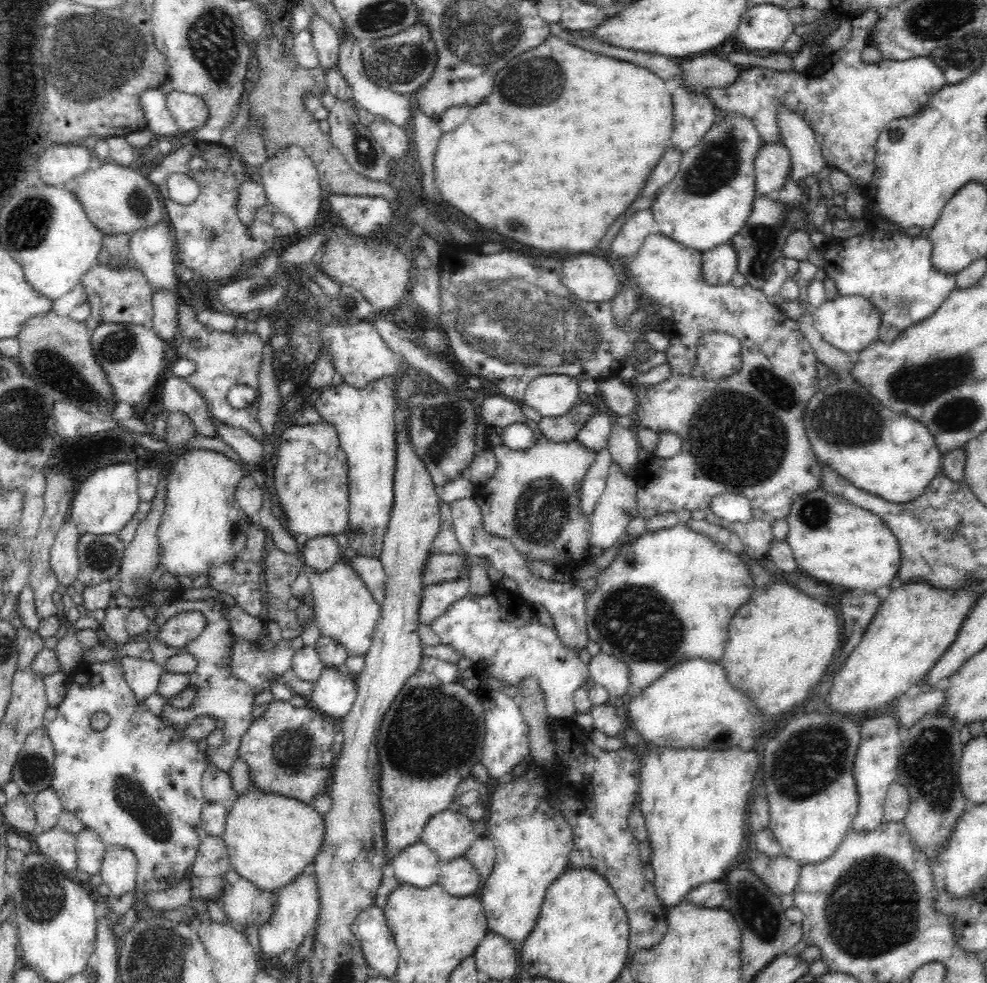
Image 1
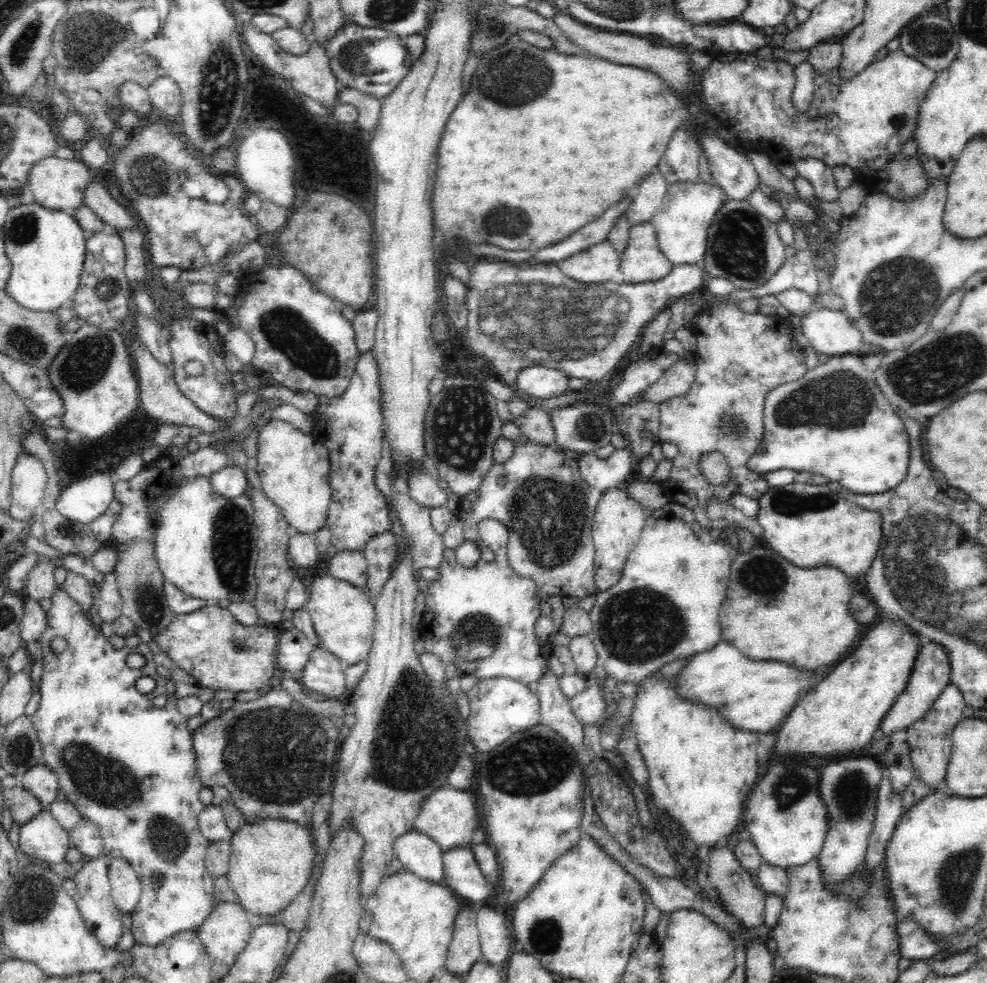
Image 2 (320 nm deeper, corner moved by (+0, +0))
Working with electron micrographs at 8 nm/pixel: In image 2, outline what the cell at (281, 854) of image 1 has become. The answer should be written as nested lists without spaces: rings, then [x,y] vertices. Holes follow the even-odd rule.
[[[280,818],[246,823],[230,839],[231,858],[226,872],[238,904],[256,916],[272,916],[284,910],[303,892],[313,871],[311,826]]]

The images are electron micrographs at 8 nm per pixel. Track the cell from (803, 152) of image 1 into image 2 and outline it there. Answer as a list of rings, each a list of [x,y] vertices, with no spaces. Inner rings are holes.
[[[815,158],[799,159],[794,163],[797,174],[812,183],[814,198],[824,202],[837,201],[841,189],[835,183],[833,170],[827,164]]]

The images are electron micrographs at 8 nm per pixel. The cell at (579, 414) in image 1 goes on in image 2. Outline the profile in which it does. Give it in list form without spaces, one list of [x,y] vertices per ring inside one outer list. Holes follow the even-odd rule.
[[[528,408],[512,421],[529,441],[541,445],[554,445],[555,436],[549,414],[538,408]]]

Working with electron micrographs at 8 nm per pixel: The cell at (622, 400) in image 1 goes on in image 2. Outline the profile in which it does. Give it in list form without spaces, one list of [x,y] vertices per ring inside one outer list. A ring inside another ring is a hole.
[[[684,358],[676,362],[670,370],[664,372],[657,382],[648,387],[643,394],[644,400],[658,405],[671,398],[686,394],[696,380],[696,372],[697,367],[694,361]]]

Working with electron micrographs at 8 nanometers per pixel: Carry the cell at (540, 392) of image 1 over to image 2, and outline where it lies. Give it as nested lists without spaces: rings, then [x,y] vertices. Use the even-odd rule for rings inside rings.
[[[533,365],[519,373],[515,388],[524,396],[554,398],[569,391],[568,382],[569,379],[559,369]]]

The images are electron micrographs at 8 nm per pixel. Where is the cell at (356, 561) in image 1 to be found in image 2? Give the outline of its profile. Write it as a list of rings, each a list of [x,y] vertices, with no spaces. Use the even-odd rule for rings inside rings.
[[[344,549],[334,553],[326,571],[338,580],[344,580],[364,590],[368,578],[366,568],[366,559],[361,551]]]

